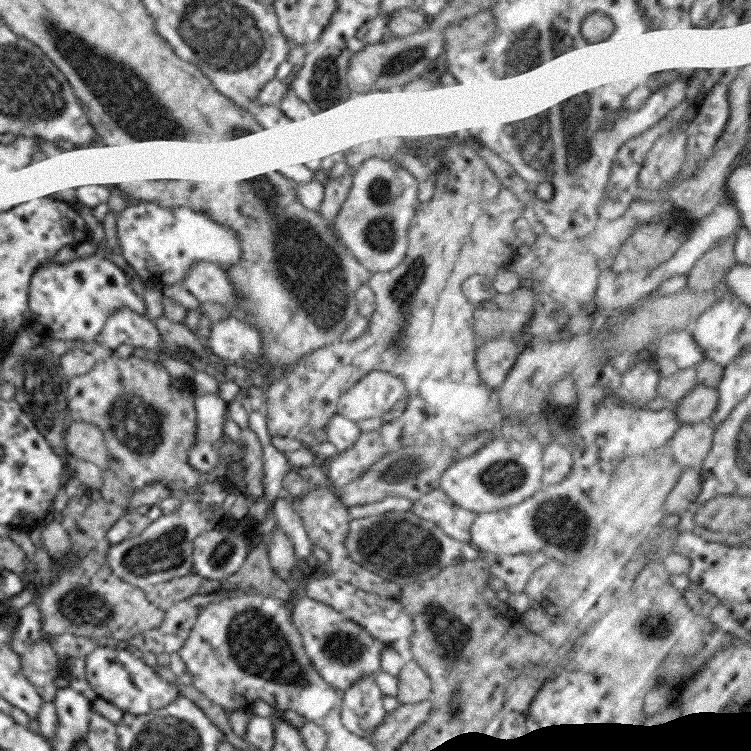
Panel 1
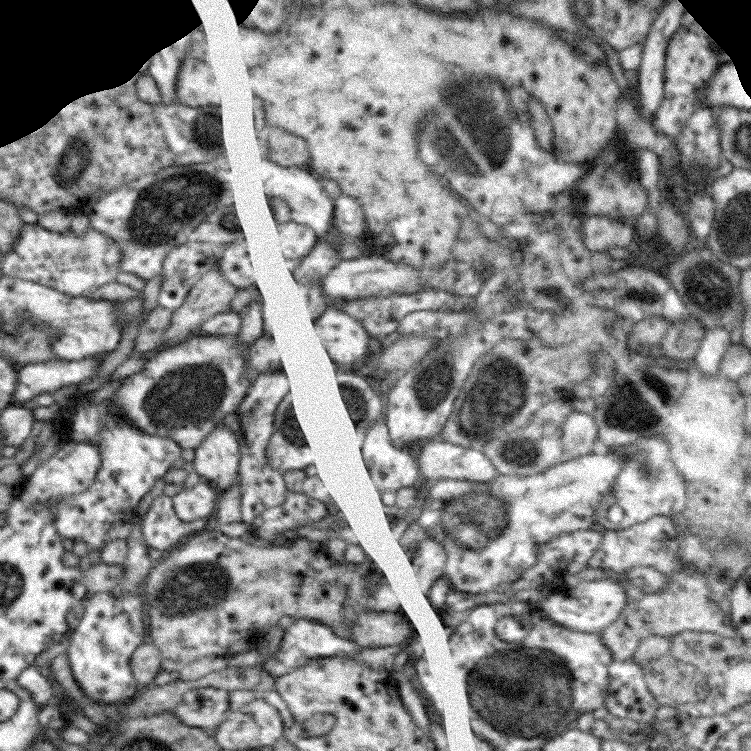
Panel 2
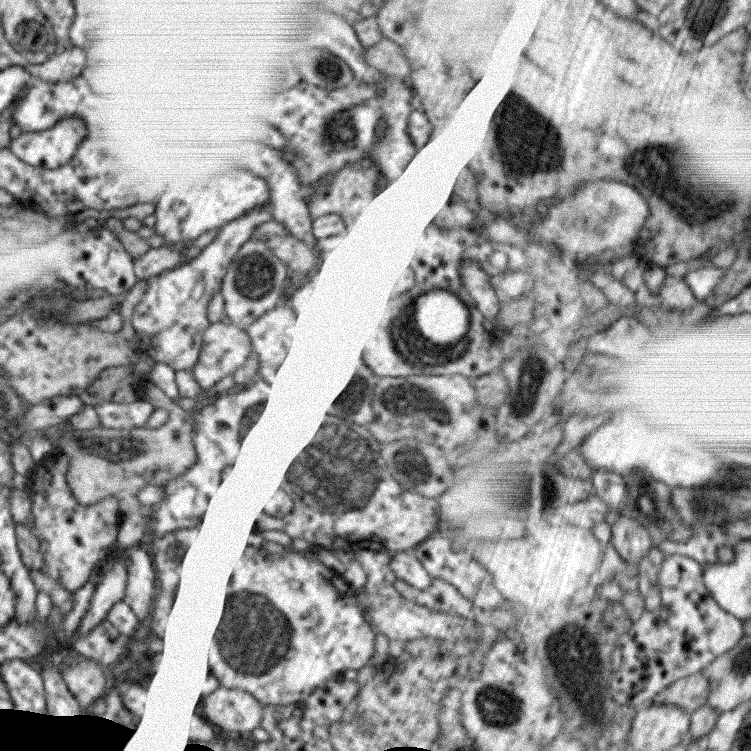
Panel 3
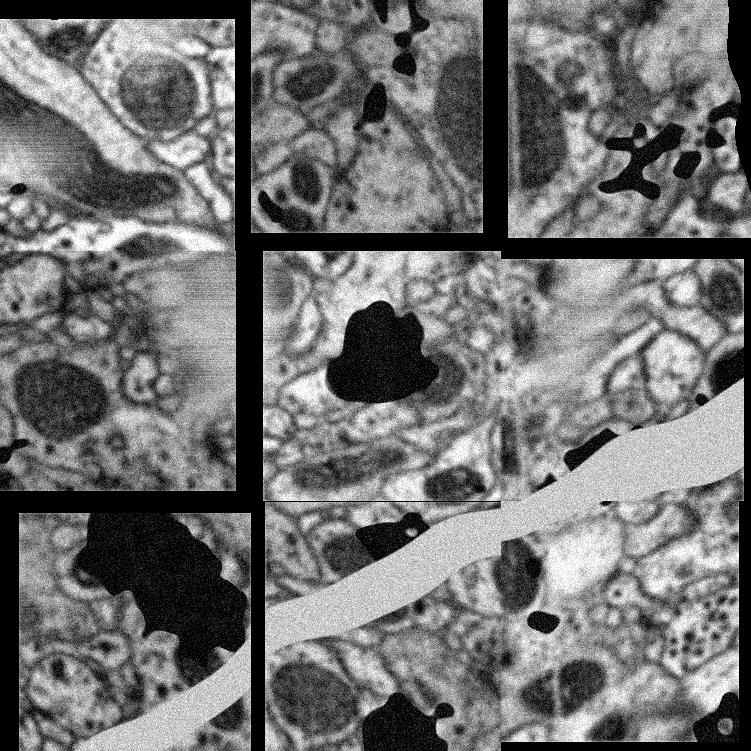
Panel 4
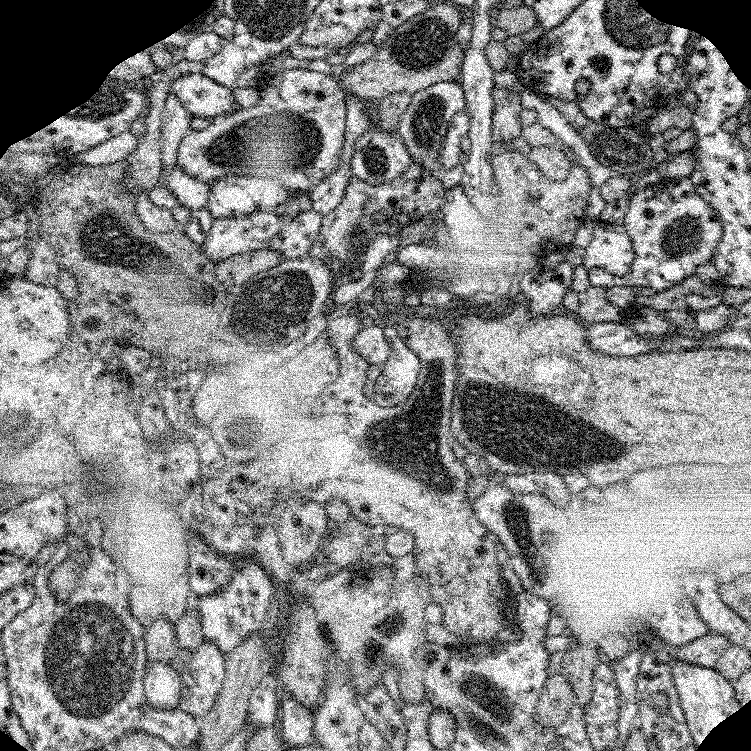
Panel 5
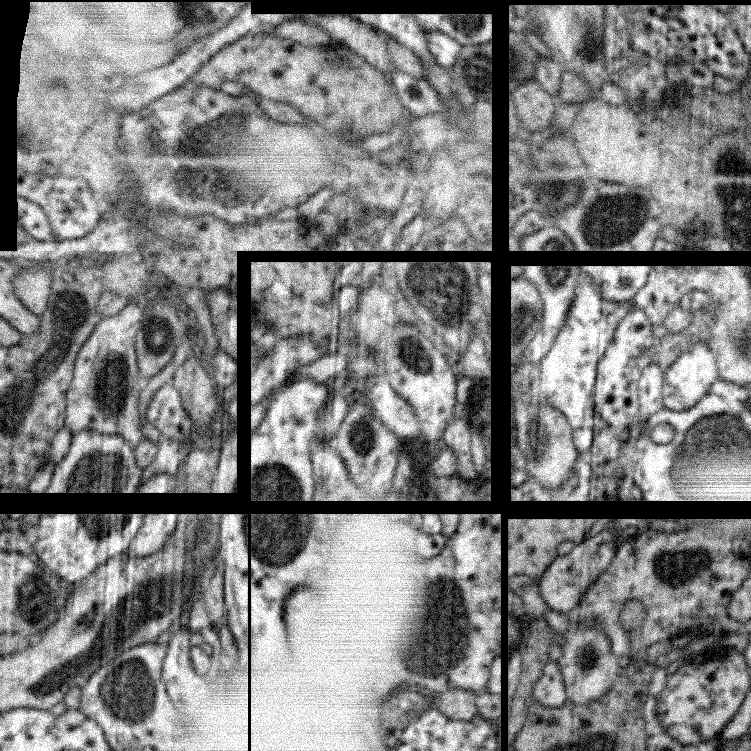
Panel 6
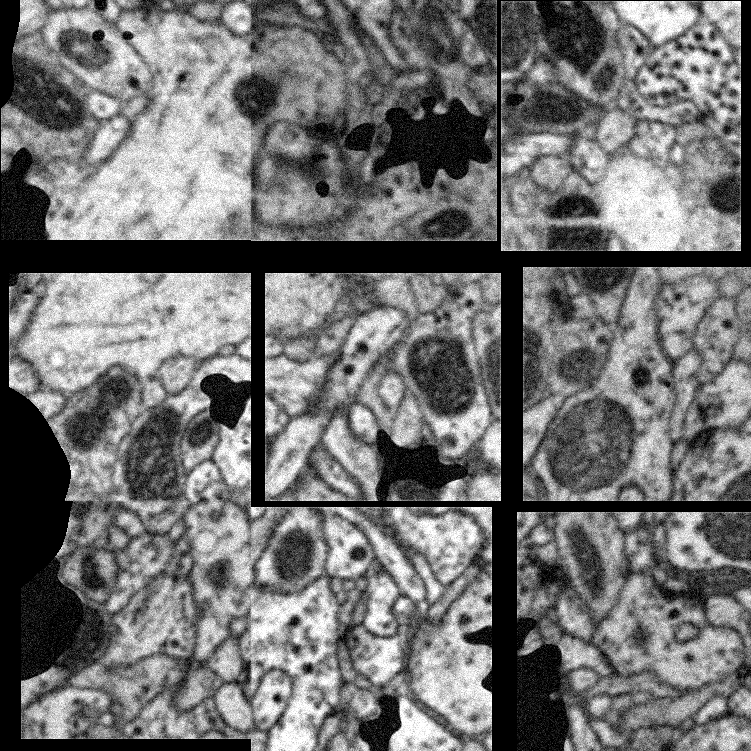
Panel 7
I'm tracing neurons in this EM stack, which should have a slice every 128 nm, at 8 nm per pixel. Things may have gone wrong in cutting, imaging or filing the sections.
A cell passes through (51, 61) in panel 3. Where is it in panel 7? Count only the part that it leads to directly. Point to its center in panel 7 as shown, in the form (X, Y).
(227, 661)

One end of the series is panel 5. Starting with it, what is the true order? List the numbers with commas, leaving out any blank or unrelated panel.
5, 1, 4, 6, 2, 7, 3

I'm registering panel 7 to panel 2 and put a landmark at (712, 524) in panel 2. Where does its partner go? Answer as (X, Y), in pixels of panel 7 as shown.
(743, 271)

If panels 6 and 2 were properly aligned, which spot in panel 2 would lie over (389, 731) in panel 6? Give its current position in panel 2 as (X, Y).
(84, 616)

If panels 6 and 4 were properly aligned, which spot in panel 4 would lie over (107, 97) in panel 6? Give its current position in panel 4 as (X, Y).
(572, 14)

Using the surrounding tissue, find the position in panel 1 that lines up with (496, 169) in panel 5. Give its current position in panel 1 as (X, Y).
(144, 476)

